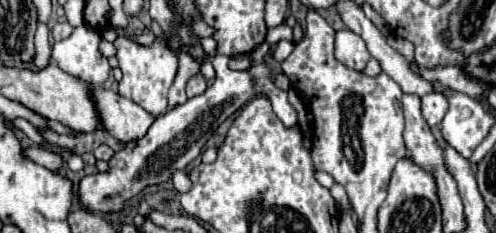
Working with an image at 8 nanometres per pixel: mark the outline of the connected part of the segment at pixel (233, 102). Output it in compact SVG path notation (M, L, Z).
M260 44L250 56L252 66L244 72L230 70L228 68L228 56L212 56L210 62L216 70L214 82L206 88L204 94L198 94L184 104L178 104L170 108L166 114L158 116L154 124L148 128L146 136L138 140L130 140L124 144L122 150L118 150L110 160L106 172L88 174L78 184L78 202L94 214L112 214L120 212L128 200L138 196L146 186L162 184L172 178L174 172L184 170L192 160L196 160L202 152L202 146L206 140L216 132L216 128L232 116L236 110L248 104L258 94L266 94L274 88L270 80L270 70L264 64L266 54L270 52L270 44Z

